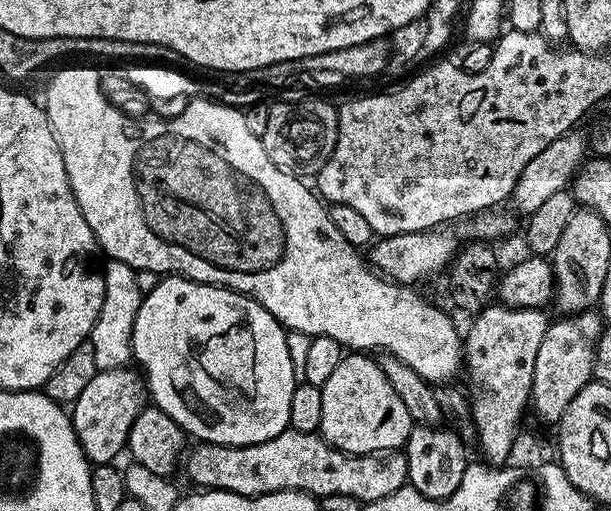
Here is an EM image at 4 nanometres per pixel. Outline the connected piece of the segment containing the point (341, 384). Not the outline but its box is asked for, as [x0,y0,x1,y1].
[319,355,414,456]

